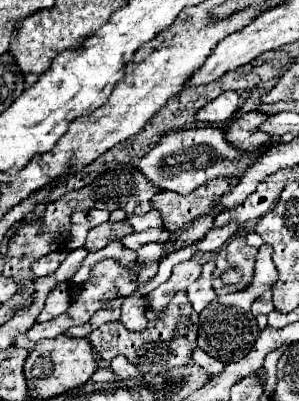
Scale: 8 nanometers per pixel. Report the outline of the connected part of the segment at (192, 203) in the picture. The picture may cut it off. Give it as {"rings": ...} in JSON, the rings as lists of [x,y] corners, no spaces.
{"rings":[[[218,178],[218,180],[210,180],[206,182],[204,186],[196,188],[192,194],[188,196],[182,196],[182,194],[176,194],[176,192],[158,192],[154,198],[152,198],[152,206],[156,210],[162,212],[162,218],[164,218],[164,228],[168,232],[178,232],[182,230],[186,224],[194,222],[196,218],[208,214],[214,210],[214,206],[218,204],[218,200],[228,192],[232,190],[232,186],[236,184],[236,180],[224,180],[224,178]]]}

